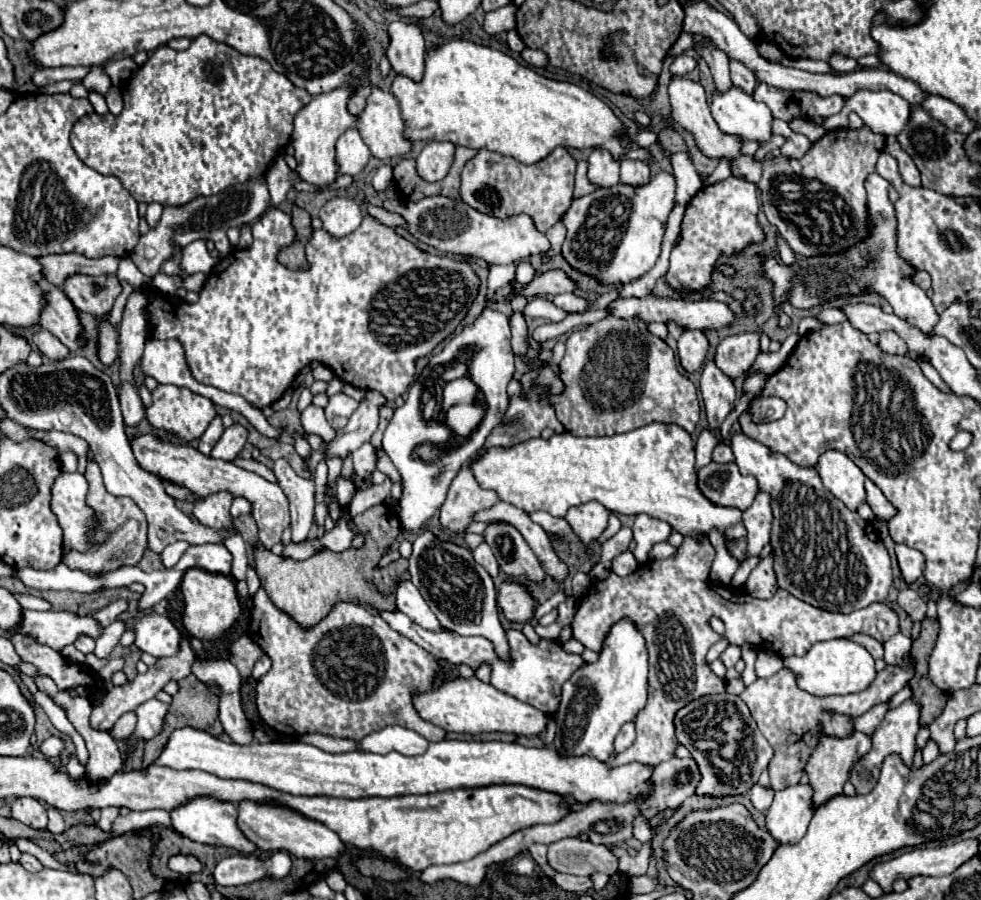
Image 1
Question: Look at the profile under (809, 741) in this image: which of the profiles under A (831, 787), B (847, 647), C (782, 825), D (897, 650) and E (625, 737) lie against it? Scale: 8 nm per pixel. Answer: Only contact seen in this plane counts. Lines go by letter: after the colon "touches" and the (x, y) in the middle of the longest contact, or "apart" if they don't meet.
A: touches (818, 743)
B: touches (826, 695)
C: touches (786, 787)
D: touches (900, 663)
E: apart

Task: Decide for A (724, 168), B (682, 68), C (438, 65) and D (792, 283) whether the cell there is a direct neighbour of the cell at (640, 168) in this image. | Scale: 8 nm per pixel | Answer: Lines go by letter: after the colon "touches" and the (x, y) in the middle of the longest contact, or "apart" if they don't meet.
A: apart
B: apart
C: touches (636, 160)
D: apart

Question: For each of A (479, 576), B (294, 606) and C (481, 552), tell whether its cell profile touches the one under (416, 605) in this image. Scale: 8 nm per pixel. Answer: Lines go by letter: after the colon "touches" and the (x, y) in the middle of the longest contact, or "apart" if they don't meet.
A: touches (426, 603)
B: touches (400, 582)
C: apart

